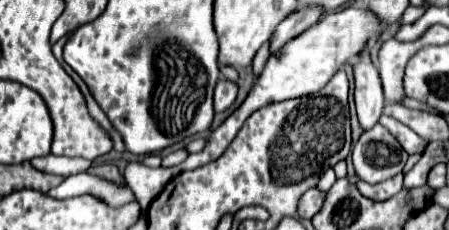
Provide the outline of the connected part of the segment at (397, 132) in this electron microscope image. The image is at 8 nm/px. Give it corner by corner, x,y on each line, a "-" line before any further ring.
381,116
379,122
401,142
401,146
405,148
407,154
421,154
425,150
425,140
419,134
415,134
413,130
409,130
409,126
397,122
391,116

